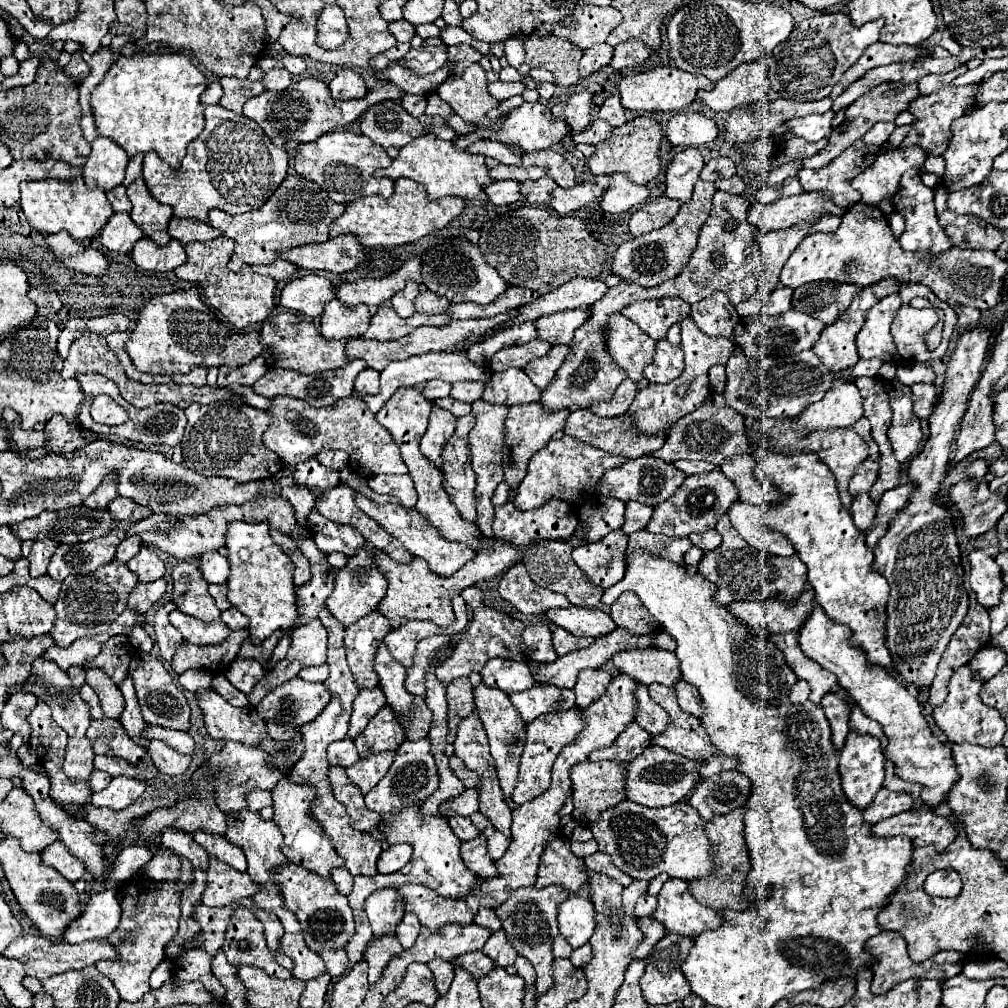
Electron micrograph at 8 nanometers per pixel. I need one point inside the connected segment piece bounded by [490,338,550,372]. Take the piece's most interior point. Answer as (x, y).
(516, 356)

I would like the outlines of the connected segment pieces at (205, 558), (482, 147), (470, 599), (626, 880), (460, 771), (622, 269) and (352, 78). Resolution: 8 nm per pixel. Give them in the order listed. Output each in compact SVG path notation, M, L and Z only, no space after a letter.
M208 552L200 556L200 572L204 572L204 578L210 584L226 584L230 576L230 564L228 558L220 552Z
M482 138L478 142L474 142L474 146L468 146L466 148L468 154L482 154L482 156L490 156L490 158L496 158L498 162L502 164L520 164L520 156L512 154L508 150L508 146L504 146L502 142L496 142L496 140L488 140L488 138Z
M464 588L460 592L460 596L466 600L468 608L472 610L472 620L468 624L468 628L462 632L460 642L452 648L452 654L440 662L436 666L436 678L448 686L454 678L460 676L468 676L470 672L480 672L484 668L484 664L490 658L506 658L506 660L516 660L516 662L528 662L530 654L528 648L522 642L522 630L524 630L524 622L510 618L504 612L496 612L490 608L482 606L482 592L478 588Z
M594 852L594 854L586 856L586 858L584 858L584 864L588 866L588 870L592 870L592 872L600 872L600 874L606 874L606 876L614 878L616 882L620 882L622 886L628 886L628 884L632 882L632 878L630 878L628 874L624 874L622 870L618 870L618 868L612 864L610 856L604 854L604 852Z
M456 755L449 757L449 765L466 788L474 788L479 783L480 778L477 773L468 769Z
M698 180L694 186L692 200L680 206L676 218L670 224L666 224L660 230L648 232L640 238L632 238L628 242L622 242L616 248L616 252L612 256L610 272L620 276L624 282L636 282L644 288L652 288L656 284L662 284L662 282L678 276L682 272L682 268L688 264L688 260L696 248L700 226L706 222L706 218L710 214L712 196L714 196L714 184Z
M342 68L338 70L338 74L334 76L334 80L330 82L330 92L332 98L336 100L354 100L354 98L364 98L366 96L366 84L362 80L362 76L354 70Z

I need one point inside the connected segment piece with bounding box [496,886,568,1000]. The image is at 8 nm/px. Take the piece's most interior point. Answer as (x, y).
(529, 918)

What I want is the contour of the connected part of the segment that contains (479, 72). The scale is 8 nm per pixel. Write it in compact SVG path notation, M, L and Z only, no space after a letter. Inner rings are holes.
M478 62L470 64L462 74L448 76L438 88L438 96L448 102L464 122L472 122L478 128L500 130L500 124L510 114L506 112L498 118L488 118L488 112L498 108L500 100L488 94L484 68Z

